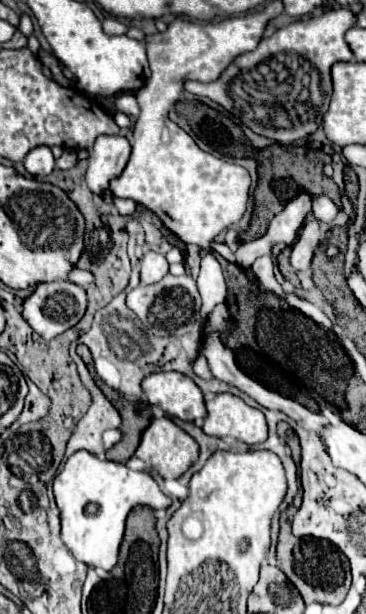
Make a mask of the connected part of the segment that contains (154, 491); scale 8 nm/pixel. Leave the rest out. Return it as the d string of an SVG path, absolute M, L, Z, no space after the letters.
M77 450L69 456L63 470L53 480L53 494L61 510L61 540L79 562L103 570L111 570L117 564L125 518L131 508L151 506L155 510L171 504L151 474L133 472L119 462L99 460L87 450Z

